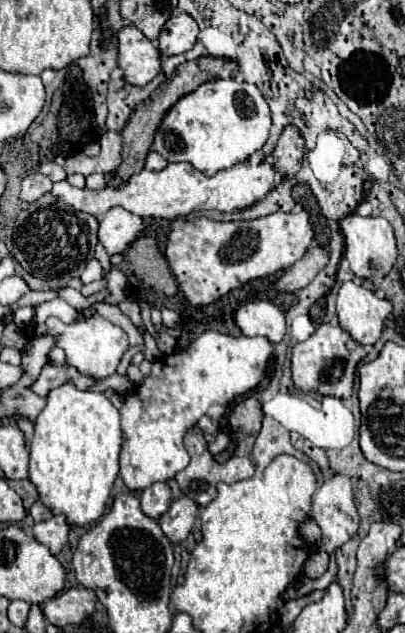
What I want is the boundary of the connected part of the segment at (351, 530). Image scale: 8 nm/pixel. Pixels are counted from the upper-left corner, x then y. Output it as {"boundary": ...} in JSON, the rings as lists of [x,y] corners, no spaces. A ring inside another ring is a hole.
{"boundary":[[[334,475],[332,479],[326,479],[314,493],[312,497],[312,519],[318,523],[322,529],[322,547],[326,553],[336,551],[342,547],[346,541],[350,541],[358,533],[358,523],[360,515],[354,505],[354,489],[348,477],[344,475]]]}

